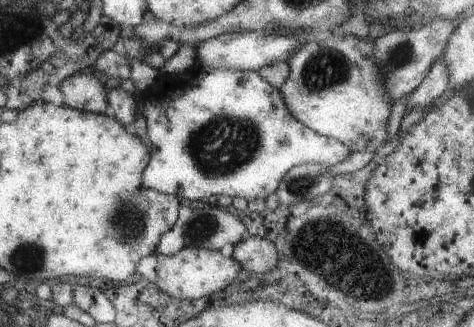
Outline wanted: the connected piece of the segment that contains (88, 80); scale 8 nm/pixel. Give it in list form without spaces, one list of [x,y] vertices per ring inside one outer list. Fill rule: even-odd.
[[[91,71],[67,76],[59,82],[59,88],[64,94],[64,105],[79,111],[105,114],[108,106],[106,88]]]

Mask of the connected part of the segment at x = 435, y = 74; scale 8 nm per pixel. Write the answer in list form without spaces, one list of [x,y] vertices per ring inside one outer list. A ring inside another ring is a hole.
[[[437,56],[426,78],[409,94],[407,114],[419,106],[432,105],[447,95],[449,72],[445,56]]]

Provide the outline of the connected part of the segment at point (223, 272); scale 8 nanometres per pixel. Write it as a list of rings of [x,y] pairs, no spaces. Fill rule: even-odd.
[[[187,246],[176,254],[165,255],[157,253],[156,286],[170,296],[192,300],[209,297],[224,290],[240,272],[241,264],[232,257],[226,257],[219,250]]]

